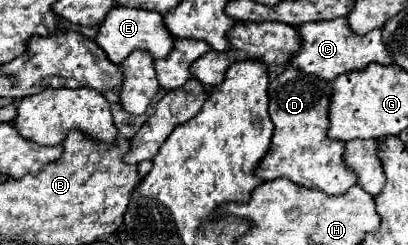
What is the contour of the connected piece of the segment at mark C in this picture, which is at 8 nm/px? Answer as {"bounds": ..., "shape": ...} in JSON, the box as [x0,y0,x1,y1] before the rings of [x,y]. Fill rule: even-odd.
{"bounds":[289,18,391,80],"shape":[[[335,18],[335,20],[319,20],[319,22],[307,22],[297,26],[297,34],[301,38],[301,48],[291,56],[289,64],[297,68],[303,74],[317,76],[321,80],[333,80],[341,74],[347,72],[361,72],[365,70],[371,62],[377,64],[391,64],[389,50],[385,48],[381,40],[379,30],[371,30],[365,36],[357,36],[349,30],[345,18]]]}

